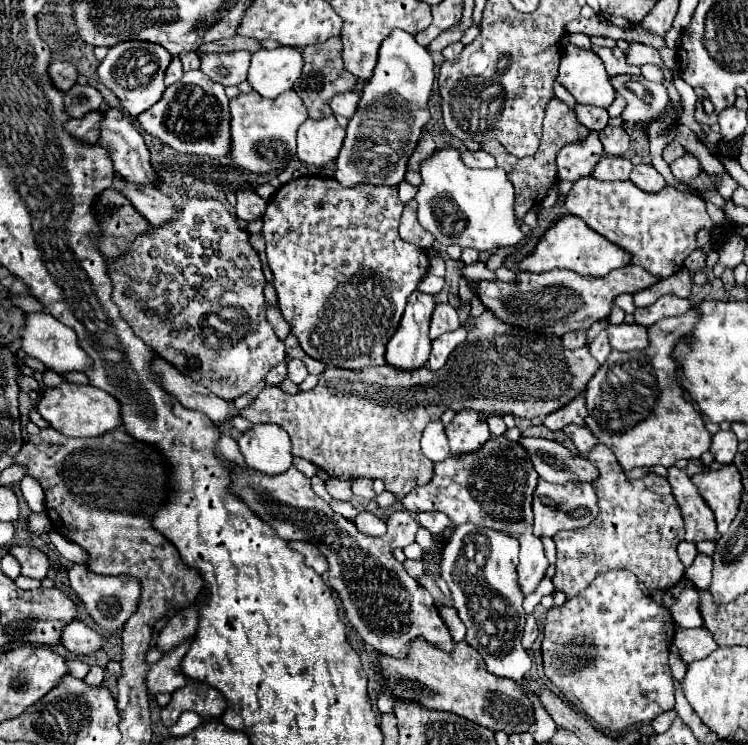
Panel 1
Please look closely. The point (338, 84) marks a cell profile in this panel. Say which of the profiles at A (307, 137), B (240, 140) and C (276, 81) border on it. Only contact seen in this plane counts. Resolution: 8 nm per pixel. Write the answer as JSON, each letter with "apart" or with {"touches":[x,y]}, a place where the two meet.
{"A":{"touches":[320,118]},"B":{"touches":[301,101]},"C":{"touches":[301,69]}}

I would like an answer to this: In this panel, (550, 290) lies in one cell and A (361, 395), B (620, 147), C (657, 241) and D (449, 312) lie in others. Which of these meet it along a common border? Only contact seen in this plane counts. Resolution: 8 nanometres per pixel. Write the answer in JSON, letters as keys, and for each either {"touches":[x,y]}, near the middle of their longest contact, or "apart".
{"A":{"touches":[520,328]},"B":"apart","C":{"touches":[646,270]},"D":"apart"}

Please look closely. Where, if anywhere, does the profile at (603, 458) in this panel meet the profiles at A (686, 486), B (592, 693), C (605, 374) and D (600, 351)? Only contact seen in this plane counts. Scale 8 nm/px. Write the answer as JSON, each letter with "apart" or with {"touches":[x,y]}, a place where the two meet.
{"A":{"touches":[677,506]},"B":{"touches":[603,573]},"C":{"touches":[613,454]},"D":"apart"}

